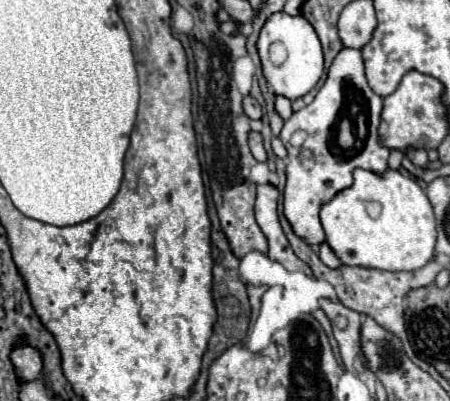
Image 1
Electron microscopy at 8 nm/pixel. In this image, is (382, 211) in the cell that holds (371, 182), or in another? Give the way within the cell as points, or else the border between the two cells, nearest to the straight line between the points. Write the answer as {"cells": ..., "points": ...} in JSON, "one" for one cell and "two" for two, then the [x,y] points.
{"cells":"one","points":[[388,208]]}

